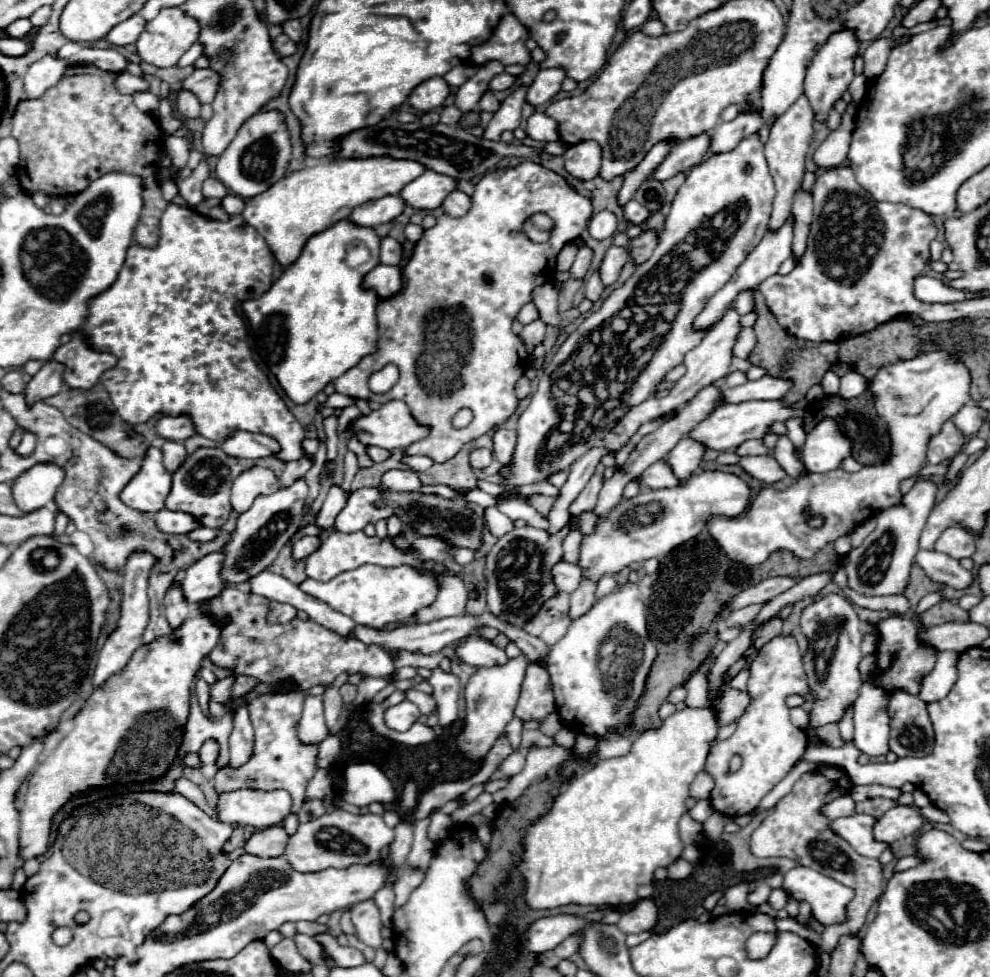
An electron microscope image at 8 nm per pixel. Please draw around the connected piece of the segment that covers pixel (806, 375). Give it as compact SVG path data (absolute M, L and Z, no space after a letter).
M755 291L755 311L759 313L759 319L755 323L755 333L757 333L757 347L751 353L749 361L753 365L761 365L767 369L767 373L775 373L775 377L791 377L795 381L795 389L791 389L791 393L787 393L787 397L783 397L785 401L799 401L807 395L811 385L817 385L819 379L835 361L839 355L839 343L841 341L803 341L797 339L793 335L789 335L775 319L775 315L767 309L767 305L763 303L763 295L759 291Z

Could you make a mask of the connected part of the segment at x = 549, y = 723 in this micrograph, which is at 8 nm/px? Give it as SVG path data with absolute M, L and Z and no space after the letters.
M555 711L539 721L539 731L543 735L547 735L547 737L553 737L561 727L563 727L563 721L561 721L561 717Z

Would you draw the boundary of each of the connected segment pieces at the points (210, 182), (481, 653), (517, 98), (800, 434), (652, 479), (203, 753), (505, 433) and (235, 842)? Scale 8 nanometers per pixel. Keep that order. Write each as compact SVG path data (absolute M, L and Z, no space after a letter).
M209 177L209 179L203 183L203 195L205 195L205 197L219 197L219 199L223 199L227 193L229 193L227 187L225 187L219 179Z
M471 637L467 639L455 653L461 661L475 665L475 667L495 667L495 665L505 665L509 657L505 655L503 649L495 647L491 641L481 639L481 637Z
M519 87L515 89L499 107L499 111L493 115L493 119L489 121L483 137L489 141L499 141L501 133L507 129L517 129L521 123L521 107L525 101L525 89Z
M799 419L799 421L787 421L787 435L789 435L791 443L793 443L793 453L795 453L795 457L797 457L799 461L803 461L803 459L801 459L801 449L803 449L803 443L805 443L803 421L801 421L801 419Z
M665 459L657 461L655 465L651 465L641 477L643 477L641 479L643 485L649 487L649 489L665 489L665 487L679 485L679 479L673 475L673 469Z
M207 741L207 743L201 747L201 751L199 751L199 757L201 757L203 765L213 765L215 759L217 759L217 751L219 751L217 743L215 743L215 741Z
M497 427L493 433L493 453L501 463L507 463L511 459L511 453L515 449L515 431Z
M237 827L237 829L233 831L233 835L229 837L227 845L223 847L225 853L229 853L229 851L233 851L233 849L239 849L239 847L245 847L245 843L247 843L247 839L249 839L251 835L253 835L253 833L251 833L249 829L245 829L245 827Z

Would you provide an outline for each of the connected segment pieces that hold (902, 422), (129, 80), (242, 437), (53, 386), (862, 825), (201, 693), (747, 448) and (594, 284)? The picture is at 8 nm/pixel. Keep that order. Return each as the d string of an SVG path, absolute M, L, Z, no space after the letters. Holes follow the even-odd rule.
M949 351L921 353L913 359L895 361L891 365L879 369L879 373L869 381L869 389L877 395L877 401L875 401L877 413L889 425L889 433L891 433L891 441L893 441L891 459L887 463L881 463L875 467L863 467L857 473L847 473L843 469L827 471L821 475L805 473L803 477L797 479L797 483L793 487L787 487L783 491L767 485L757 493L749 511L745 511L743 515L711 517L711 521L709 521L711 537L721 545L721 549L727 553L729 559L739 561L743 565L759 565L777 549L787 549L801 559L813 559L829 541L835 541L837 537L851 533L853 527L857 527L863 519L867 519L875 513L881 513L883 509L889 509L891 505L895 505L901 499L899 481L915 475L923 467L929 437L941 429L941 423L947 421L947 417L953 417L963 405L967 405L971 401L969 387L971 387L971 373L969 373L967 365L959 359L955 359ZM813 517L823 519L823 527L809 527L809 519L813 519Z
M121 73L119 81L115 81L115 87L121 93L139 93L139 91L149 91L149 83L145 77L135 77L131 73Z
M233 433L229 439L219 443L219 447L231 457L247 457L247 459L261 459L271 457L281 451L279 443L261 433Z
M49 359L47 363L43 363L39 373L35 377L31 377L31 381L25 387L27 403L31 405L37 399L45 399L45 397L57 395L61 391L61 387L65 385L63 369L65 369L65 365L55 361L55 359Z
M851 815L851 817L835 819L831 823L831 829L835 829L835 833L839 833L857 853L877 859L891 845L873 837L873 825L875 823L877 823L877 817Z
M197 679L197 687L195 687L195 693L199 697L199 705L203 709L203 713L213 721L215 717L209 713L209 685L203 681L203 679Z
M751 439L739 445L737 455L773 455L773 451L765 445L763 439Z
M593 273L593 275L587 277L587 281L585 281L585 297L587 297L589 301L599 301L603 289L605 289L605 287L603 287L603 283L601 283L601 279L599 279L597 273Z

